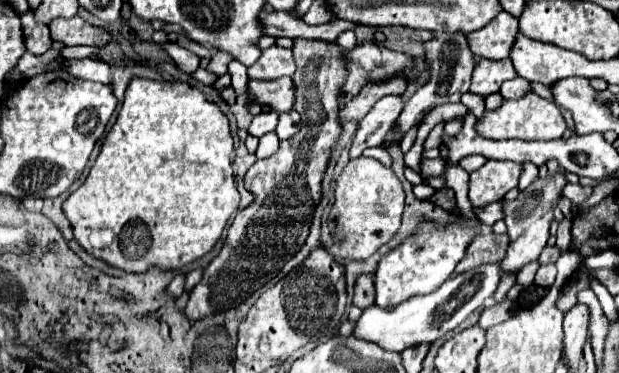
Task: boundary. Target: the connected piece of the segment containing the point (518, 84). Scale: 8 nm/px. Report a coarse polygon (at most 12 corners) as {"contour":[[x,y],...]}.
{"contour":[[514,78],[502,84],[504,98],[520,98],[530,92],[524,78]]}

